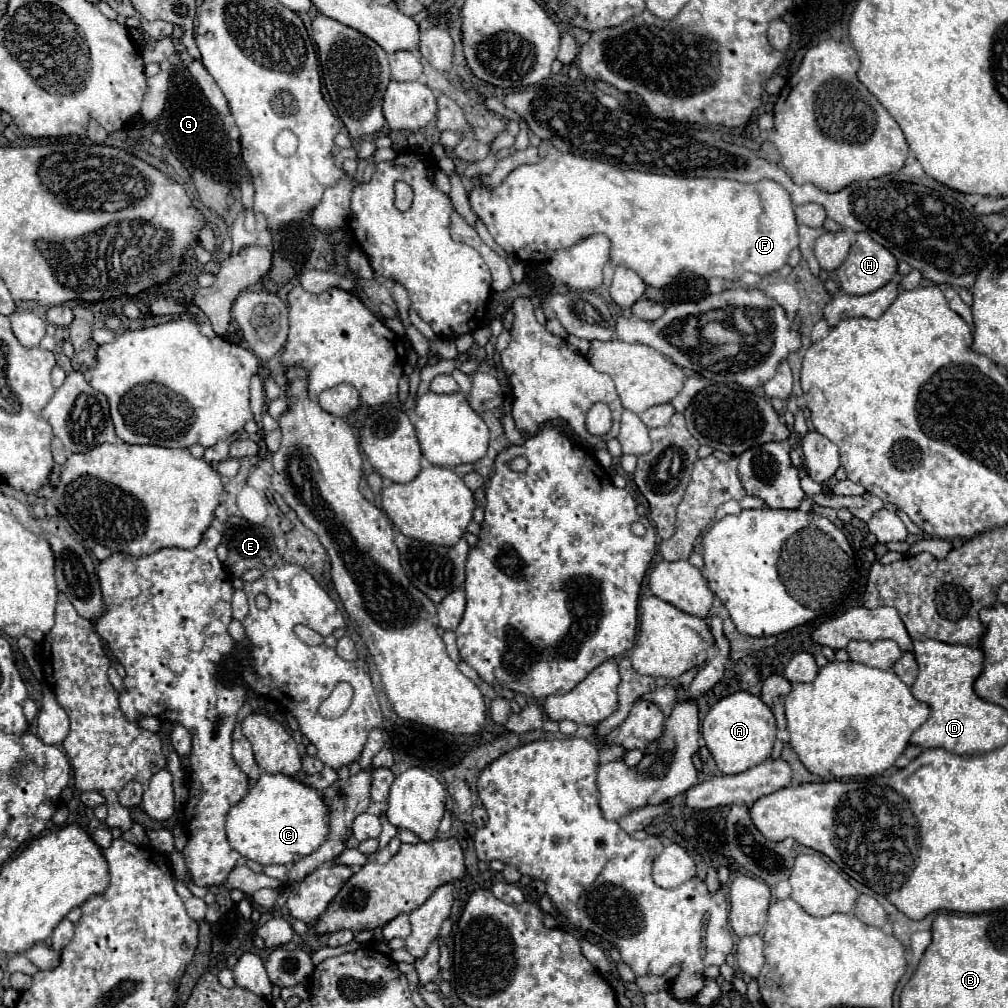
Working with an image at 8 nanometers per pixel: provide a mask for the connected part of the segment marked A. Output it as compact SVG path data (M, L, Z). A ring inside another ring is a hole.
M737 691L721 699L715 707L711 707L701 723L701 735L705 739L705 745L715 757L719 771L725 775L743 773L771 757L775 733L777 725L771 709L761 701L761 697L747 691Z

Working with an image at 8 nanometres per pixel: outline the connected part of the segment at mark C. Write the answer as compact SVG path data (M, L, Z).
M263 773L247 797L227 815L227 839L235 851L261 865L295 863L329 837L329 807L321 793L283 773Z

